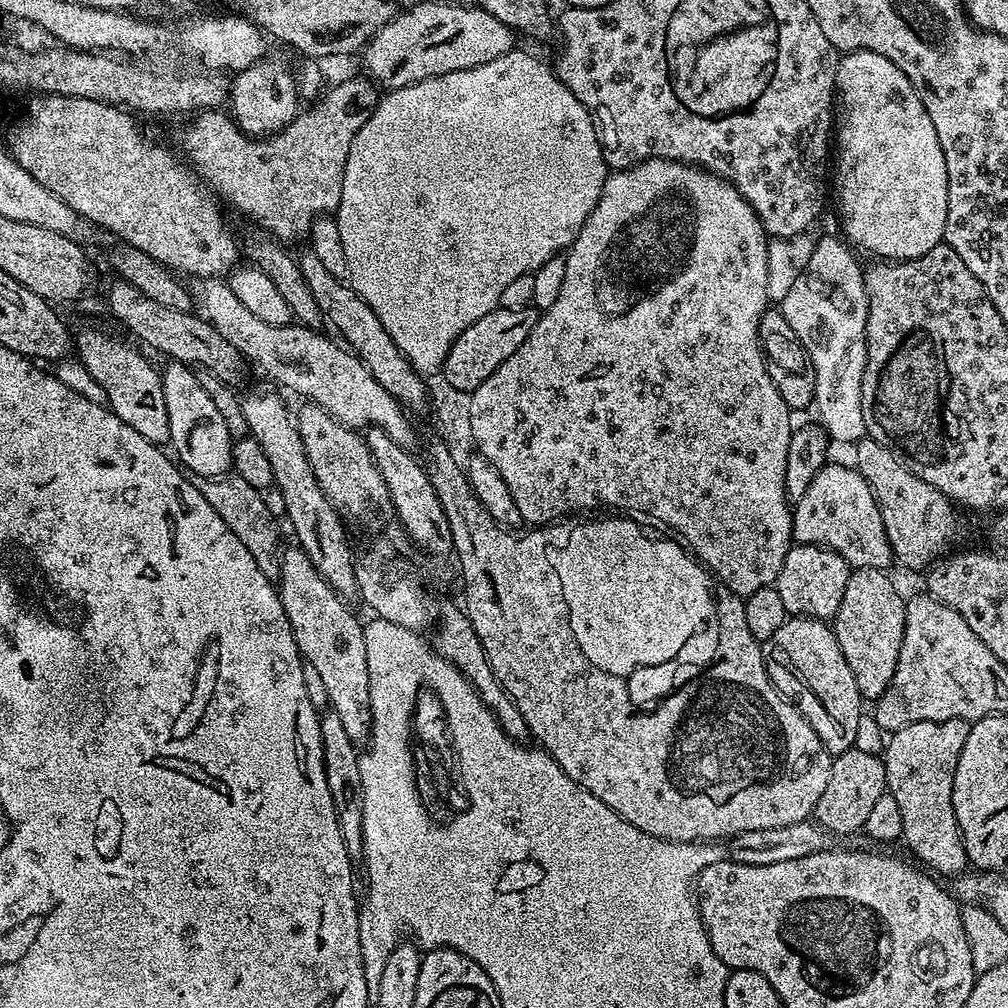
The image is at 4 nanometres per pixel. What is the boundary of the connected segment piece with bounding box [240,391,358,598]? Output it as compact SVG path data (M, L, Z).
M252 392L248 397L241 399L242 414L245 415L248 426L248 436L252 437L262 446L262 453L266 454L273 471L273 485L282 492L283 501L286 502L286 520L292 523L292 532L296 535L295 543L314 562L318 574L330 582L330 586L339 596L352 598L357 595L356 591L356 566L357 559L352 558L352 548L348 545L348 532L345 521L342 519L336 507L326 498L322 486L318 486L318 478L314 474L314 468L310 466L310 458L306 458L306 446L302 446L300 432L296 428L293 413L288 413L284 400L276 392Z

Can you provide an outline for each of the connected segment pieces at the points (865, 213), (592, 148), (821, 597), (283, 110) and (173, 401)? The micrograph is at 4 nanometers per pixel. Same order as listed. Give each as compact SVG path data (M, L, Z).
M870 50L845 52L839 57L836 90L838 119L834 124L834 167L830 180L836 183L836 208L840 211L843 235L857 249L865 248L876 255L873 257L888 262L922 258L922 254L942 243L948 209L946 158L934 122L930 122L926 106L922 106L922 98L918 98L910 78L890 58L882 58L882 54Z
M513 50L502 58L494 58L494 62L486 62L486 66L454 70L441 76L427 76L422 82L385 91L366 126L362 126L362 130L354 134L354 142L350 142L350 158L346 158L342 174L342 198L334 213L342 247L346 252L347 283L366 302L366 306L374 310L378 322L382 322L386 334L412 369L425 378L431 378L435 372L437 375L443 369L444 355L450 346L454 346L458 334L462 334L466 326L474 326L478 318L500 307L502 290L506 290L506 285L514 282L514 278L536 272L546 262L550 262L552 256L572 247L586 218L590 218L590 210L594 210L602 194L604 178L609 172L591 112L556 77L551 63L543 64L538 57L528 52Z
M793 543L786 554L786 562L782 562L774 587L788 616L809 616L828 622L835 617L838 606L842 606L842 593L846 590L849 571L846 561L834 550L819 548L817 544Z
M265 58L235 73L230 80L231 104L230 115L246 135L263 138L283 132L302 108L293 69L288 69L280 60Z
M167 361L165 365L161 371L161 380L166 397L166 412L169 415L169 445L171 449L174 448L177 461L198 478L212 479L225 475L231 469L234 439L226 428L224 418L196 380L189 365L176 361Z

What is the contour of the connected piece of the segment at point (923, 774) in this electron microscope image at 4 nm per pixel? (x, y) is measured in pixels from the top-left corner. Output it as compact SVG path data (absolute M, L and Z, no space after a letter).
M958 718L942 722L914 722L891 733L887 737L888 745L882 751L887 792L898 801L902 810L903 843L908 843L909 850L921 860L919 863L925 869L940 878L955 878L969 867L952 801L954 770L958 754L962 746L966 746L969 727L969 721Z

